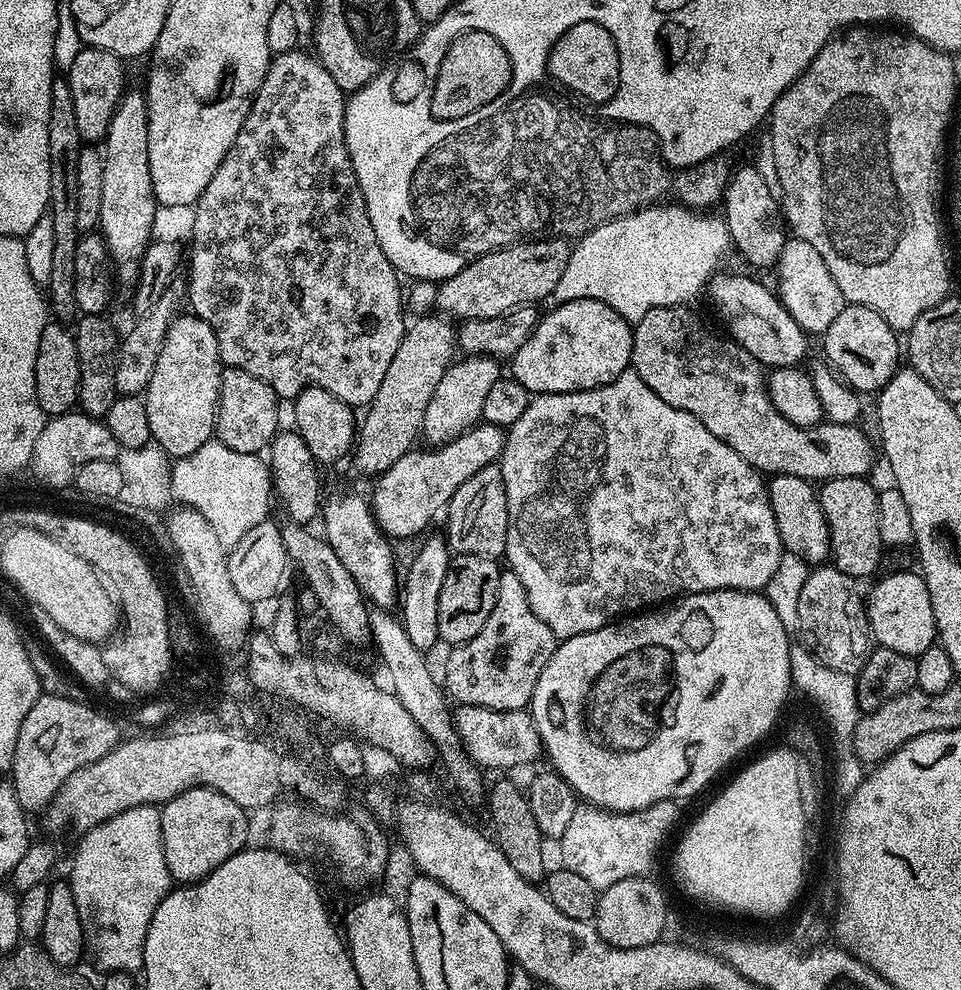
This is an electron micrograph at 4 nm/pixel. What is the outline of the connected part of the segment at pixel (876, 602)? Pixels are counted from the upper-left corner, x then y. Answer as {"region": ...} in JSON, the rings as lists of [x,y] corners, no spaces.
{"region":[[[919,571],[906,574],[890,574],[876,580],[872,593],[867,593],[868,625],[872,628],[872,639],[879,647],[898,650],[898,654],[921,656],[931,644],[937,643],[936,623],[934,622],[934,606],[930,606],[930,590],[926,590],[926,582]]]}

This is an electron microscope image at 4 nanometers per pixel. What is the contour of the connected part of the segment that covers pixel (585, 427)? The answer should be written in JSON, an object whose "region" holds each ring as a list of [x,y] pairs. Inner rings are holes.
{"region":[[[631,370],[624,372],[614,382],[581,392],[566,394],[536,394],[529,399],[522,418],[507,429],[504,450],[499,456],[498,467],[506,482],[506,506],[508,507],[508,533],[504,556],[507,567],[518,574],[518,582],[526,586],[526,598],[530,598],[530,610],[550,626],[557,641],[598,630],[617,618],[675,601],[693,592],[712,592],[716,588],[729,588],[739,592],[760,592],[774,578],[774,572],[786,555],[778,538],[778,526],[774,522],[774,510],[770,510],[766,480],[726,442],[714,438],[694,414],[662,402],[642,378]]]}

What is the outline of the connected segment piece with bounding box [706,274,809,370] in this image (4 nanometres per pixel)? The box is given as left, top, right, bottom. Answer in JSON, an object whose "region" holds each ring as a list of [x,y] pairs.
{"region":[[[717,274],[708,282],[706,296],[712,299],[720,320],[725,324],[727,335],[736,340],[752,355],[765,369],[795,368],[801,363],[800,359],[808,352],[809,337],[800,329],[798,322],[790,318],[786,306],[780,301],[779,295],[771,287],[759,284],[756,280],[750,280],[742,276],[724,276]]]}

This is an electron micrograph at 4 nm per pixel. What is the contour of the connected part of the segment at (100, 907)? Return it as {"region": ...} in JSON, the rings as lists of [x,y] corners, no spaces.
{"region":[[[150,804],[131,808],[102,822],[97,828],[88,829],[79,840],[76,857],[72,860],[70,883],[74,902],[78,902],[90,925],[91,951],[92,948],[96,951],[96,960],[104,967],[105,973],[139,973],[144,966],[146,930],[150,930],[150,918],[154,918],[154,910],[158,910],[162,898],[166,898],[174,887],[162,846],[160,808]]]}

